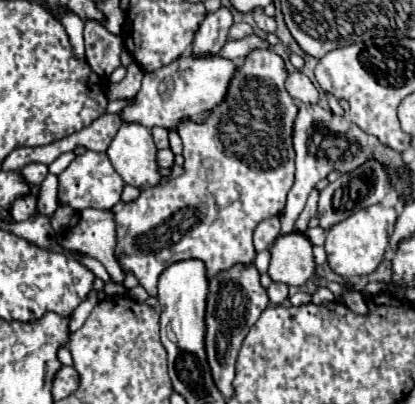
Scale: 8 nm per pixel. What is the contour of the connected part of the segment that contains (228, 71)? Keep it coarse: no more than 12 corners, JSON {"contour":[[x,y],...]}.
{"contour":[[178,58],[144,74],[120,120],[148,130],[206,122],[238,66]]}

